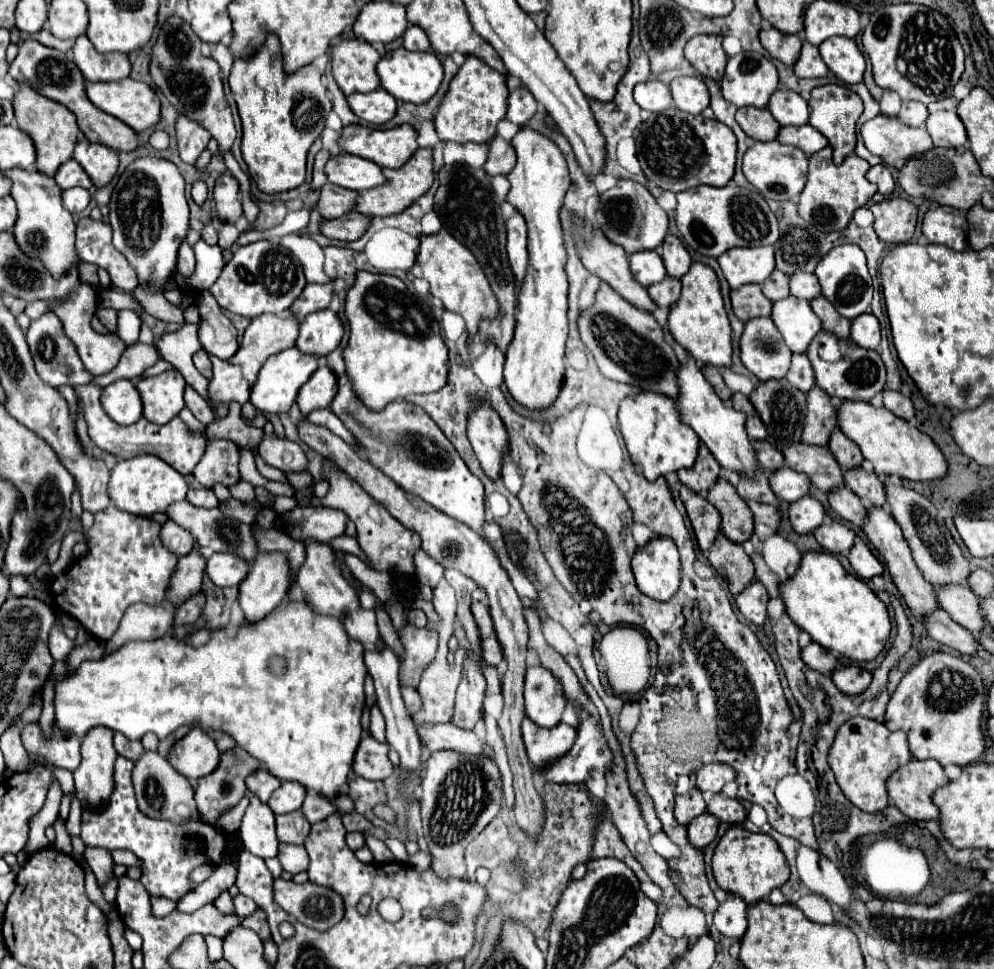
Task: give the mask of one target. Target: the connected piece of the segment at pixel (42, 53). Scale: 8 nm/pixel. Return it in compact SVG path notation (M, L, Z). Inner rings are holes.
M25 39L19 47L17 57L13 59L13 63L9 67L9 75L17 83L27 83L31 89L39 91L39 95L65 105L77 117L77 125L89 141L103 143L107 147L115 147L117 151L133 151L135 147L139 147L139 137L135 131L131 131L131 127L127 127L123 121L115 119L113 115L107 115L105 111L97 109L87 99L83 73L79 71L79 67L75 67L73 59L67 53L45 47L35 39Z

